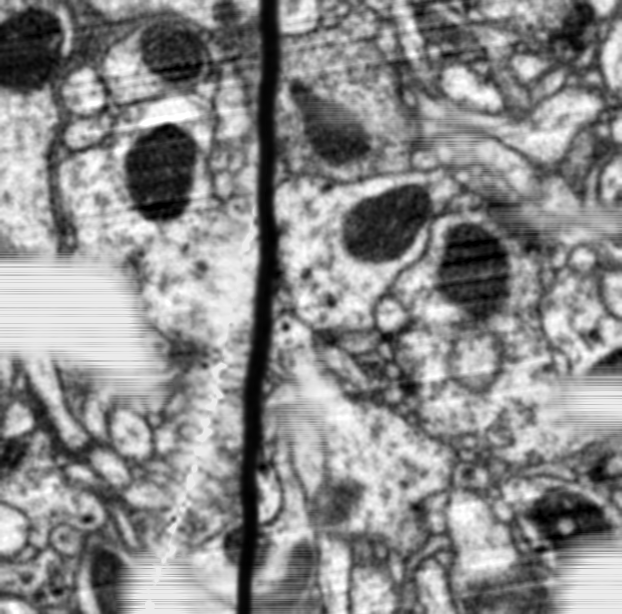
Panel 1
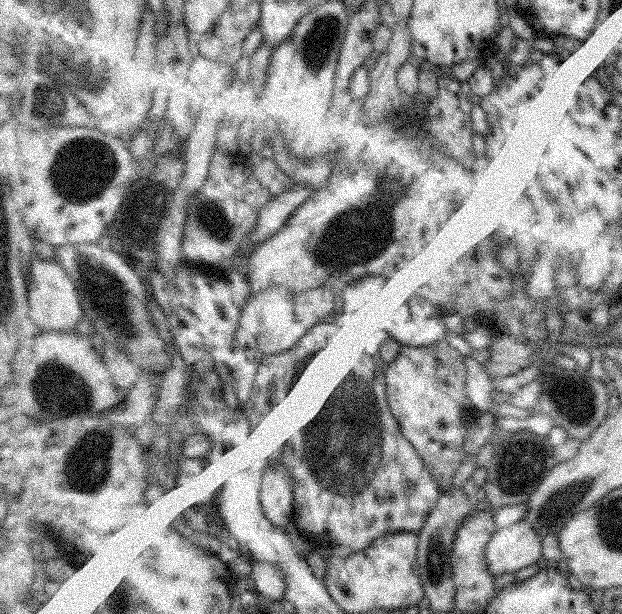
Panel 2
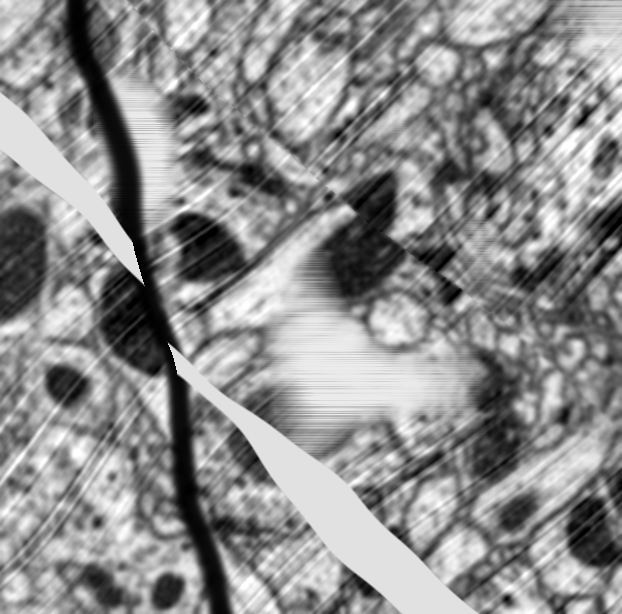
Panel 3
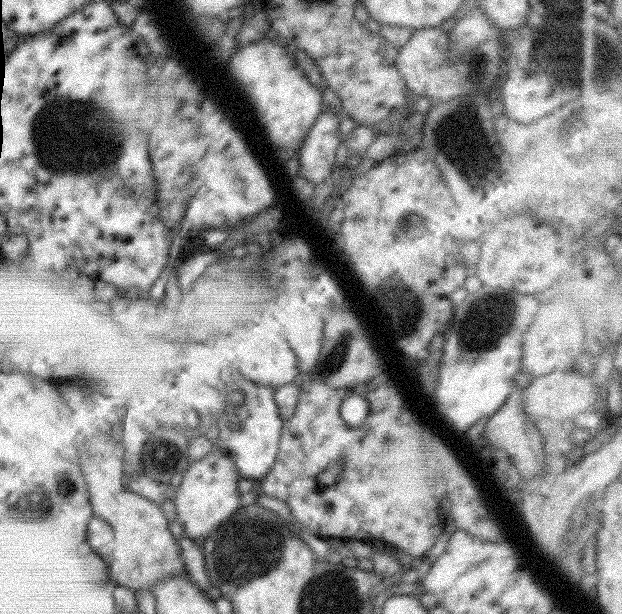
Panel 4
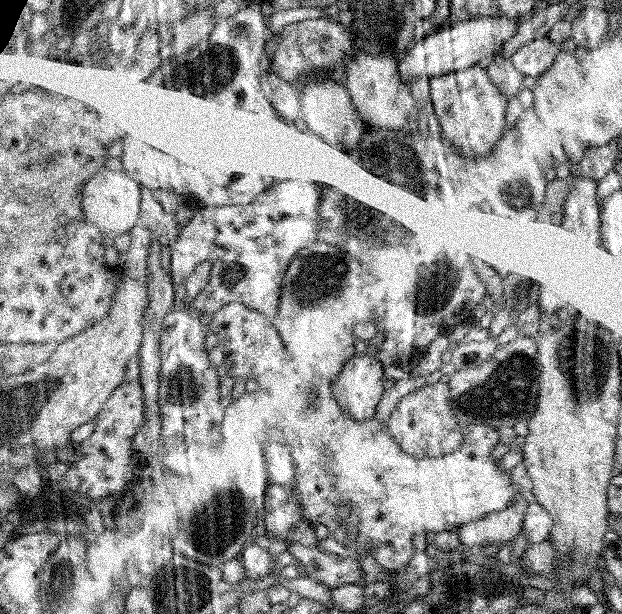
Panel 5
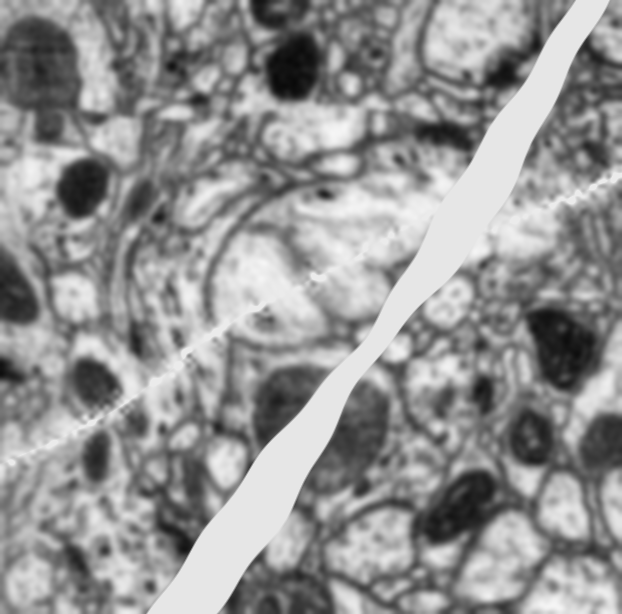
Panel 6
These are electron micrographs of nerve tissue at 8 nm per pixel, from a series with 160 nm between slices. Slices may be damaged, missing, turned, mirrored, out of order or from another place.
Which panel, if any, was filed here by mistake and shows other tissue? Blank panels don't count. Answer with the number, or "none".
1

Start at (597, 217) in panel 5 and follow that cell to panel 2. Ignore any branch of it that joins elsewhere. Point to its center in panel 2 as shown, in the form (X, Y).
(514, 548)

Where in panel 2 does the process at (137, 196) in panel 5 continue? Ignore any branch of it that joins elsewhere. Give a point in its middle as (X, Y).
(55, 299)

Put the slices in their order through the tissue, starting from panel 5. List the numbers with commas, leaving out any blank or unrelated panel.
5, 6, 2, 3, 4

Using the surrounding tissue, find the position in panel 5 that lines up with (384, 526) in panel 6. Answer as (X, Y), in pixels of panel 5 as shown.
(474, 121)

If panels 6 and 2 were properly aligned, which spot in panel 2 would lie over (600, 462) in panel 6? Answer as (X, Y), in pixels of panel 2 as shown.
(579, 496)

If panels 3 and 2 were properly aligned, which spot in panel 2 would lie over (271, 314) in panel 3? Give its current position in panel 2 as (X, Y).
(276, 293)

